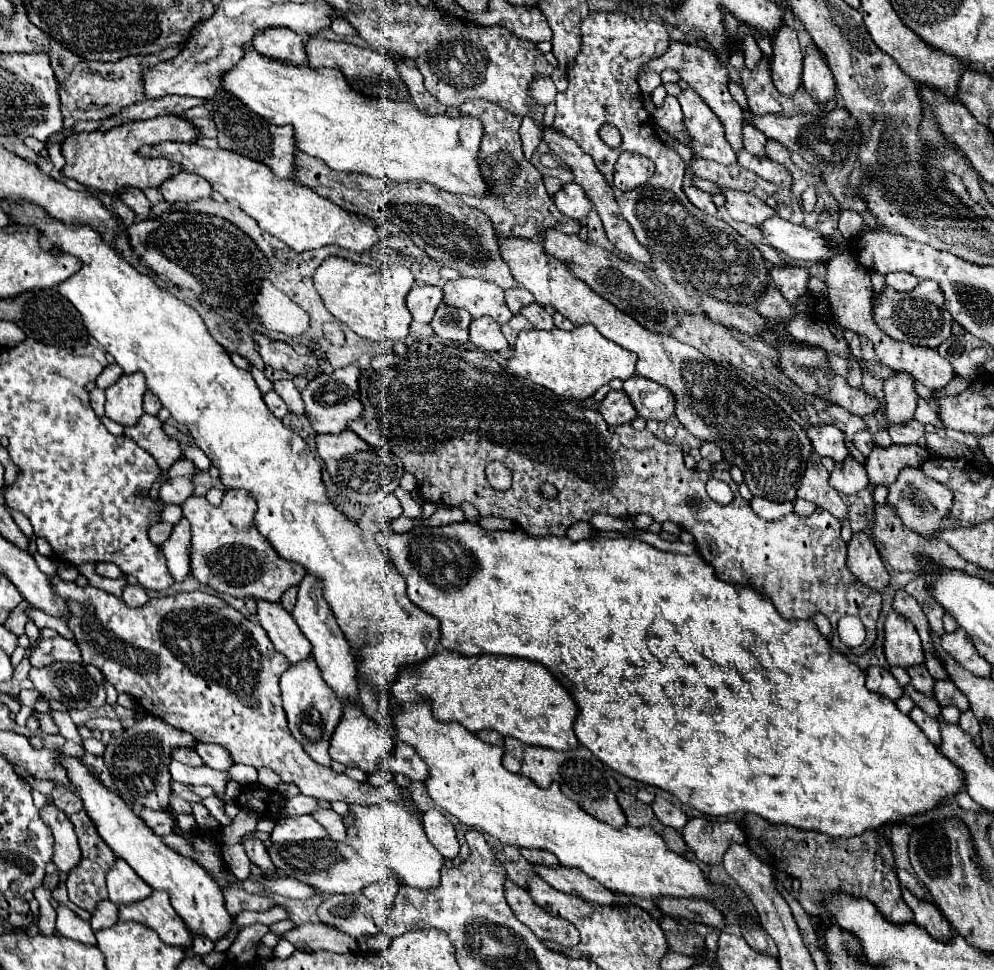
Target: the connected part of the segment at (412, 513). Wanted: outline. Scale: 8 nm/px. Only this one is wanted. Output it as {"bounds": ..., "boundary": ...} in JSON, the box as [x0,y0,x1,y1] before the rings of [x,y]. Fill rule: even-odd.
{"bounds":[394,488,422,518],"boundary":[[[398,488],[396,492],[394,492],[394,496],[398,498],[398,502],[400,502],[400,506],[402,506],[402,514],[404,516],[408,516],[408,518],[420,518],[420,512],[422,512],[422,506],[410,496],[410,492],[406,492],[406,490],[402,490],[402,488]]]}

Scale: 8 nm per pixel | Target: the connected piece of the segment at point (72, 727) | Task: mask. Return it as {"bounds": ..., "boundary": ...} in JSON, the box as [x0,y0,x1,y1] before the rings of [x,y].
{"bounds":[49,709,83,745],"boundary":[[[51,709],[49,714],[56,722],[60,734],[62,736],[64,736],[67,740],[75,741],[76,743],[82,745],[83,739],[79,735],[78,729],[76,725],[73,723],[67,711],[62,712],[62,711]]]}

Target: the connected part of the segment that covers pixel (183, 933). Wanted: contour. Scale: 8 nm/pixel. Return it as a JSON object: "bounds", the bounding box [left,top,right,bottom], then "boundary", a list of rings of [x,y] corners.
{"bounds":[120,892,192,946],"boundary":[[[152,892],[150,898],[138,904],[120,906],[120,920],[140,922],[152,928],[168,946],[192,946],[192,934],[170,906],[170,896],[166,892]]]}

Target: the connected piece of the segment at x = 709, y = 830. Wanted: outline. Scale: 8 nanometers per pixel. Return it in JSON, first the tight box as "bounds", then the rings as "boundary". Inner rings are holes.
{"bounds":[682,818,744,864],"boundary":[[[690,818],[682,832],[686,844],[694,850],[698,860],[706,864],[720,864],[730,844],[742,844],[744,832],[734,822],[716,822],[710,818]]]}

